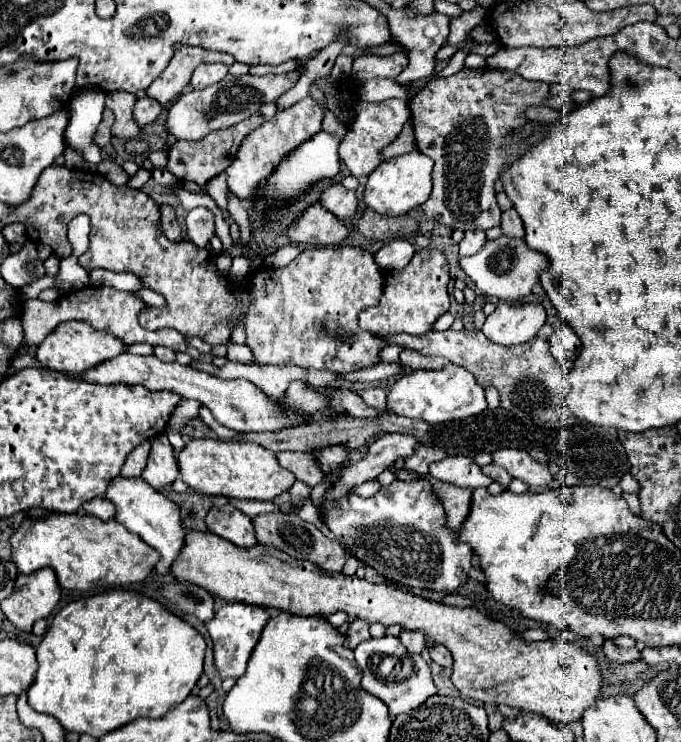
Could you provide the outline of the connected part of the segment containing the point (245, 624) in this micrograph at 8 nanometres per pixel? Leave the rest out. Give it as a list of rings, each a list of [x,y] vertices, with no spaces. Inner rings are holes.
[[[233,602],[233,604],[221,606],[215,612],[215,616],[205,622],[207,632],[211,634],[211,640],[213,640],[215,666],[217,666],[217,672],[219,672],[221,678],[229,678],[229,676],[239,678],[245,672],[249,656],[251,656],[251,650],[255,648],[255,644],[257,644],[257,640],[261,636],[261,630],[263,630],[267,620],[269,620],[269,612],[265,608],[259,608],[255,604]]]

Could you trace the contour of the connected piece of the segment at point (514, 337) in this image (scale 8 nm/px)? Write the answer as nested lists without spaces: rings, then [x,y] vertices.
[[[497,304],[495,312],[487,316],[481,332],[497,344],[523,344],[537,336],[545,324],[545,310],[541,304]]]

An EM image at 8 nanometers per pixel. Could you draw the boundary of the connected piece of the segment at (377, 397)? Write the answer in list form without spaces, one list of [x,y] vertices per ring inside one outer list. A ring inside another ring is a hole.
[[[367,388],[367,390],[359,390],[361,398],[371,404],[373,408],[377,410],[384,411],[387,406],[387,398],[385,398],[385,390],[381,388]]]

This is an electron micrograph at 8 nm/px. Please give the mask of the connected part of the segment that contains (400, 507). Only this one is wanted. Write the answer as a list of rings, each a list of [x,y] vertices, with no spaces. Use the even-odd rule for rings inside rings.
[[[395,480],[389,486],[383,486],[371,498],[359,498],[357,494],[349,494],[339,504],[327,504],[325,526],[343,542],[345,550],[363,560],[367,566],[375,568],[381,576],[395,580],[405,586],[425,588],[425,590],[457,590],[471,570],[473,552],[467,544],[457,544],[455,532],[445,528],[445,512],[439,500],[435,498],[431,484],[427,480],[401,482]]]

